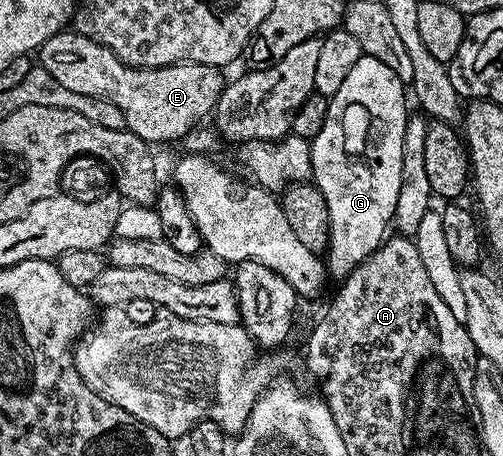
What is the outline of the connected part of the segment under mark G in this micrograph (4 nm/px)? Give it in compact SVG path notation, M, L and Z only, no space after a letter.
M366 55L345 75L345 83L330 98L325 109L323 125L311 141L311 171L314 184L327 204L329 233L335 236L335 249L325 249L331 254L327 269L349 267L350 261L361 257L366 260L384 240L387 224L392 224L397 207L397 195L403 178L403 140L409 120L407 97L403 94L404 82L385 63Z

